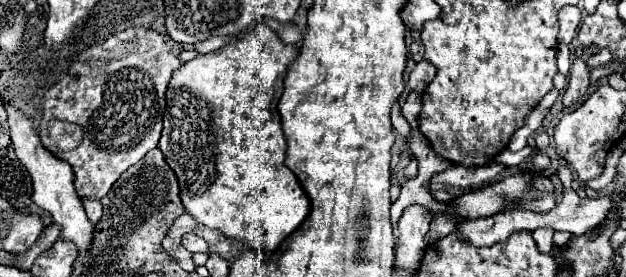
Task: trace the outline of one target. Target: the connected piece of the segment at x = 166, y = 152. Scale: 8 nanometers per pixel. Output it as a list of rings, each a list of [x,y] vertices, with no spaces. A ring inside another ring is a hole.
[[[257,24],[249,36],[231,40],[217,52],[201,54],[185,62],[185,66],[173,72],[167,88],[159,148],[179,178],[185,212],[199,224],[223,232],[231,240],[241,240],[247,248],[257,248],[265,258],[299,228],[311,210],[309,196],[301,188],[297,176],[285,166],[287,144],[277,110],[283,78],[297,54],[299,48],[295,44],[283,44],[269,26]]]

